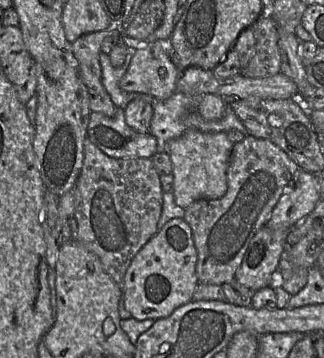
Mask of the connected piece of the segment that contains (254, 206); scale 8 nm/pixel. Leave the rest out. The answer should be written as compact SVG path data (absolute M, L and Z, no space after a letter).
M245 135L242 141L235 143L231 153L229 165L227 168L228 189L226 194L219 199L198 199L185 209L184 220L189 224L192 230L194 243L197 249L196 273L197 273L199 283L216 284L221 286L222 284L226 282L231 282L235 280L235 273L242 263L244 253L251 239L258 232L258 230L261 227L263 227L267 223L267 221L270 219L275 205L279 201L281 195L284 193L286 188L289 186L294 176L298 174L300 169L301 168L299 167L299 165L297 165L287 155L286 152L284 152L280 147L278 147L276 144L274 144L270 140L257 138L251 135Z

